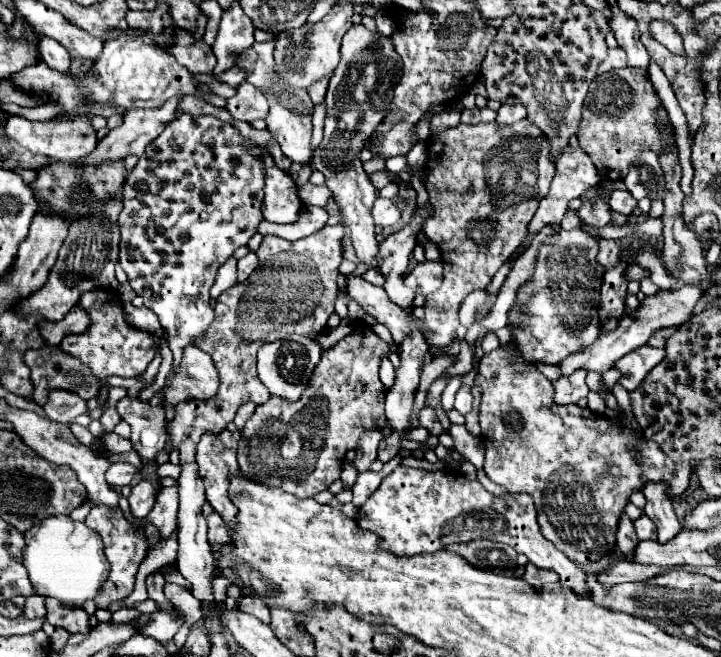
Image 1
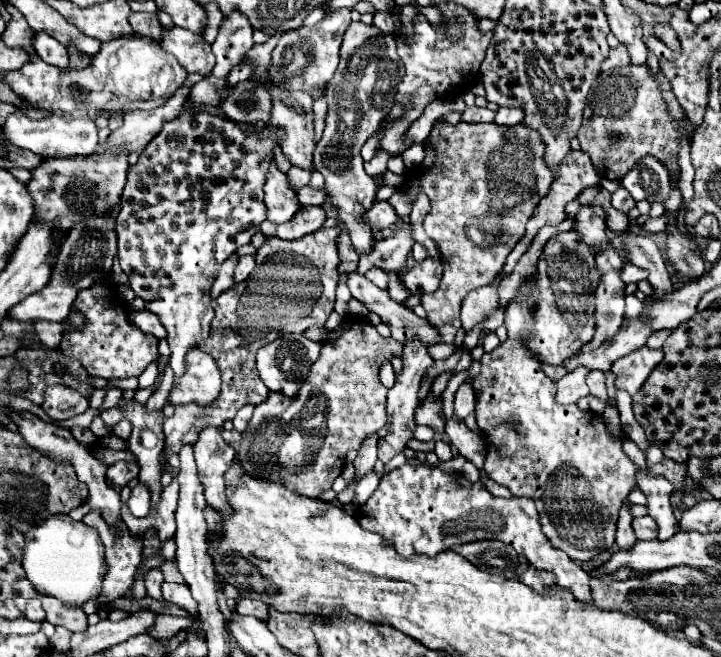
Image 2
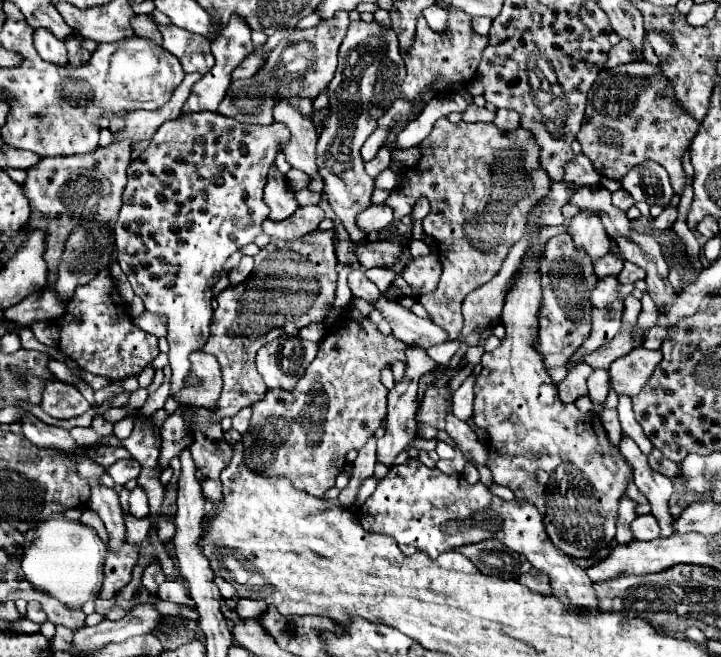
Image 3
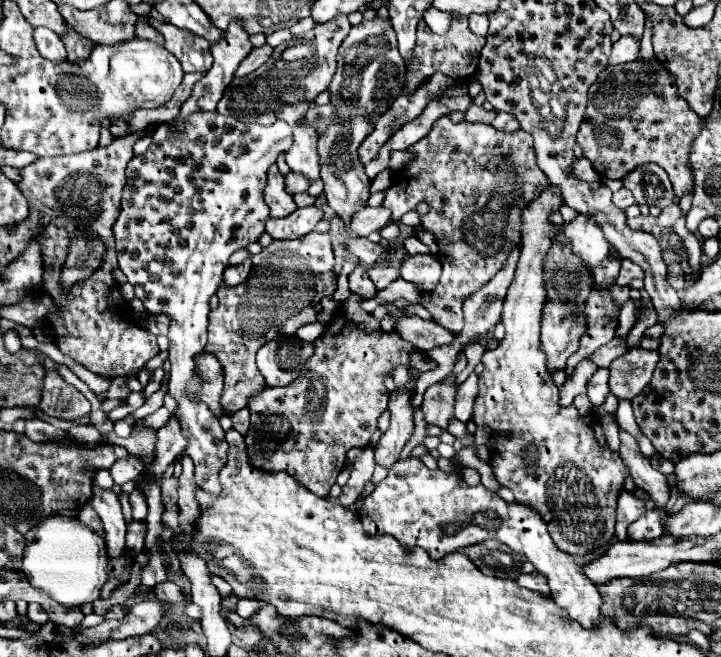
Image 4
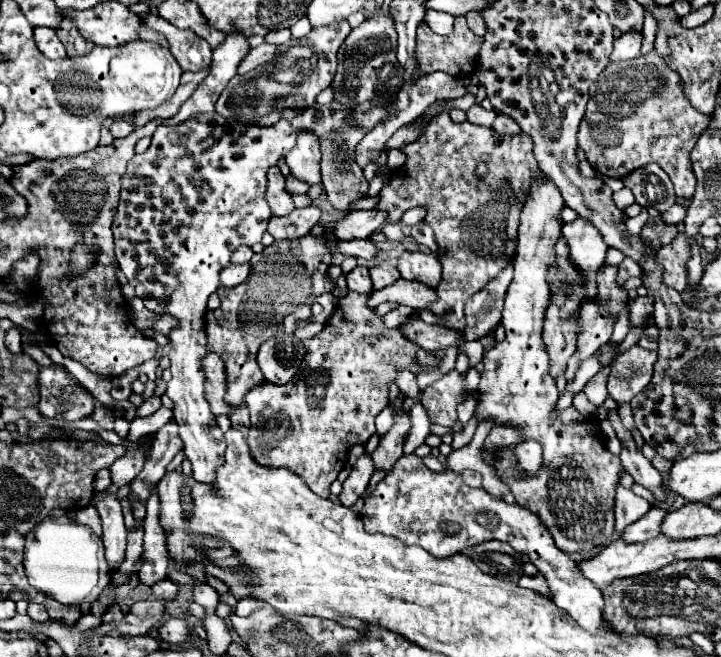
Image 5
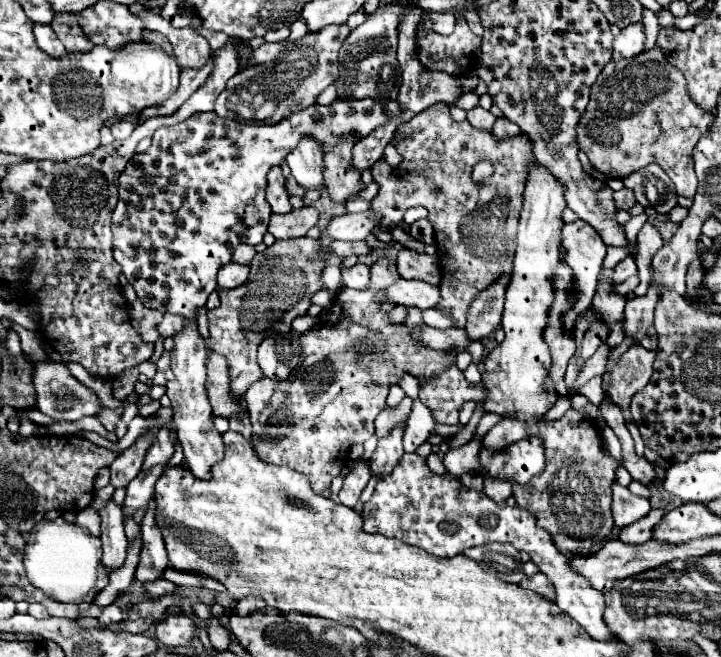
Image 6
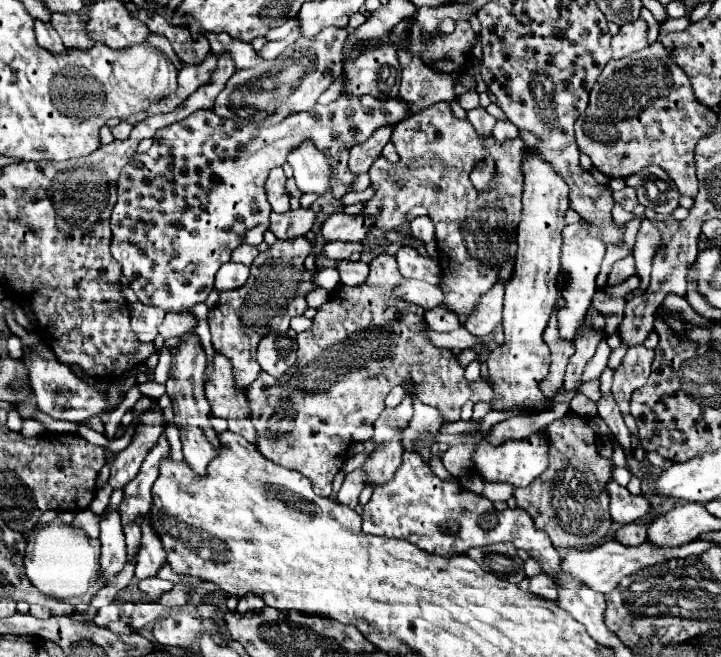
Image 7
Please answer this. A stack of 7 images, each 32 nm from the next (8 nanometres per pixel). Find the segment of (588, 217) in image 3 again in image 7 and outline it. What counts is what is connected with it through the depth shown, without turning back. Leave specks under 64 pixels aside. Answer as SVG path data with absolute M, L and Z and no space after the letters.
M578 222L578 224L570 224L564 228L564 248L562 248L562 268L564 268L564 282L562 282L562 300L564 306L556 310L556 318L558 318L558 326L560 326L560 338L574 342L578 332L582 330L582 320L584 314L590 306L590 300L596 292L596 276L600 272L602 260L604 260L604 252L606 246L602 240L592 238L586 232L586 224Z

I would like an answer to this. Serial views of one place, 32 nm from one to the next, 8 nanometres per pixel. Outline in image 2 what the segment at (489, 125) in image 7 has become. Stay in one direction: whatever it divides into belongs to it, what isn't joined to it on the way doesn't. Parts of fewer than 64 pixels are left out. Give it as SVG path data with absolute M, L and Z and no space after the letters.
M466 108L462 114L462 122L494 122L494 112L488 108Z

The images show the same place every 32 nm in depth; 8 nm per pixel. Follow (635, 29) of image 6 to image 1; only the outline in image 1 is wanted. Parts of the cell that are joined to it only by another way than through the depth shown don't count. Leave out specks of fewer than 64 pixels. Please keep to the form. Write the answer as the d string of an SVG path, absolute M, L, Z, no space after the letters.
M614 48L614 50L608 50L608 56L606 60L600 64L598 72L608 72L608 70L614 70L614 68L624 68L626 66L626 54L624 54L624 48Z

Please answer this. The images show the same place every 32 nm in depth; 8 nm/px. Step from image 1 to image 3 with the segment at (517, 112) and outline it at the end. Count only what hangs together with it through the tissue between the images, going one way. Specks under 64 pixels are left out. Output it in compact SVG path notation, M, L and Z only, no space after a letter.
M498 110L494 124L502 130L516 130L520 126L520 120L518 120L518 114L512 110Z

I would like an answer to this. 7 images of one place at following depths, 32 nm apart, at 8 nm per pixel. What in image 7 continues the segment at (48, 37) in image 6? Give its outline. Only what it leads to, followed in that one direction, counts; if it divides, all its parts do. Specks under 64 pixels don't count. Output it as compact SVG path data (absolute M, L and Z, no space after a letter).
M34 22L34 30L36 30L36 40L42 48L50 50L50 52L62 52L64 44L60 40L60 34L54 30L54 26L50 22Z

